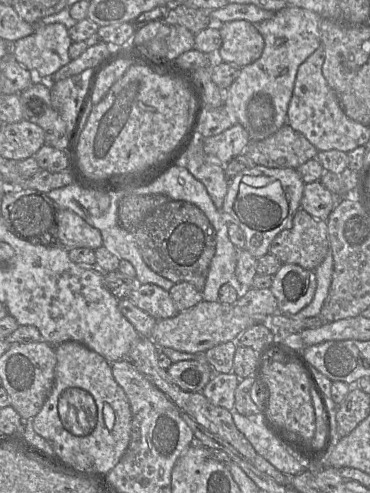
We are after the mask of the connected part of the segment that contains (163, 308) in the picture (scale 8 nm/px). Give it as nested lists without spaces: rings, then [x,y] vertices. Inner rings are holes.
[[[138,284],[128,299],[157,321],[171,318],[179,313],[169,291],[155,284]]]

